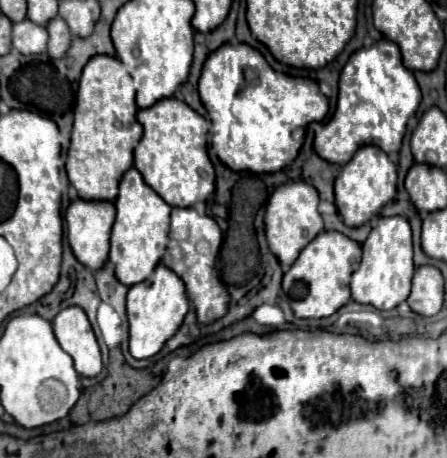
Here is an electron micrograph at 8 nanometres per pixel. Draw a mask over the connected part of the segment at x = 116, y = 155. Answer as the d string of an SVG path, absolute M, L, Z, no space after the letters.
M138 47L132 49L132 55L129 72L120 59L110 55L94 55L82 71L73 109L72 143L66 161L68 179L76 187L80 199L114 201L124 171L132 167L132 151L142 135L142 127L136 121L136 111L140 107L136 107L136 83L132 77L132 65L140 55Z

